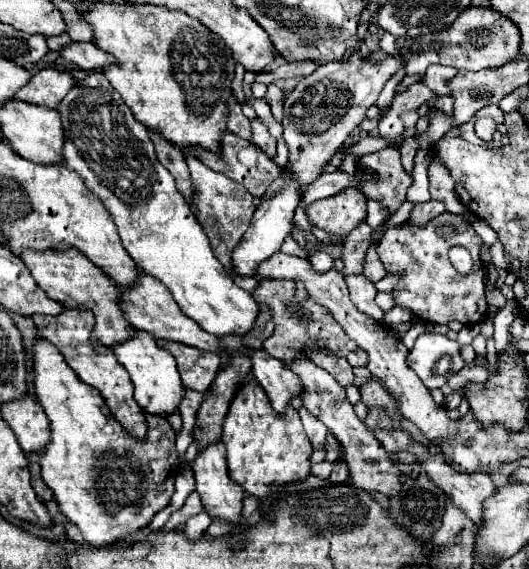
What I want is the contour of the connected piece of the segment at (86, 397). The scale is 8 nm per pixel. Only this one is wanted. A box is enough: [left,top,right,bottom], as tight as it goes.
[27,339,179,547]

